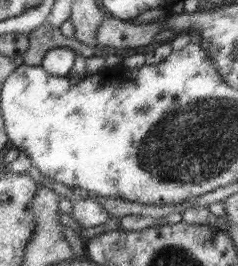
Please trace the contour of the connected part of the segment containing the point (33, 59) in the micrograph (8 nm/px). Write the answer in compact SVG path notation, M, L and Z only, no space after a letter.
M46 24L32 30L28 37L28 50L21 56L23 63L28 66L40 66L46 53L54 48L70 48L84 58L93 57L95 54L95 47L81 43L74 36L65 37L60 29Z

